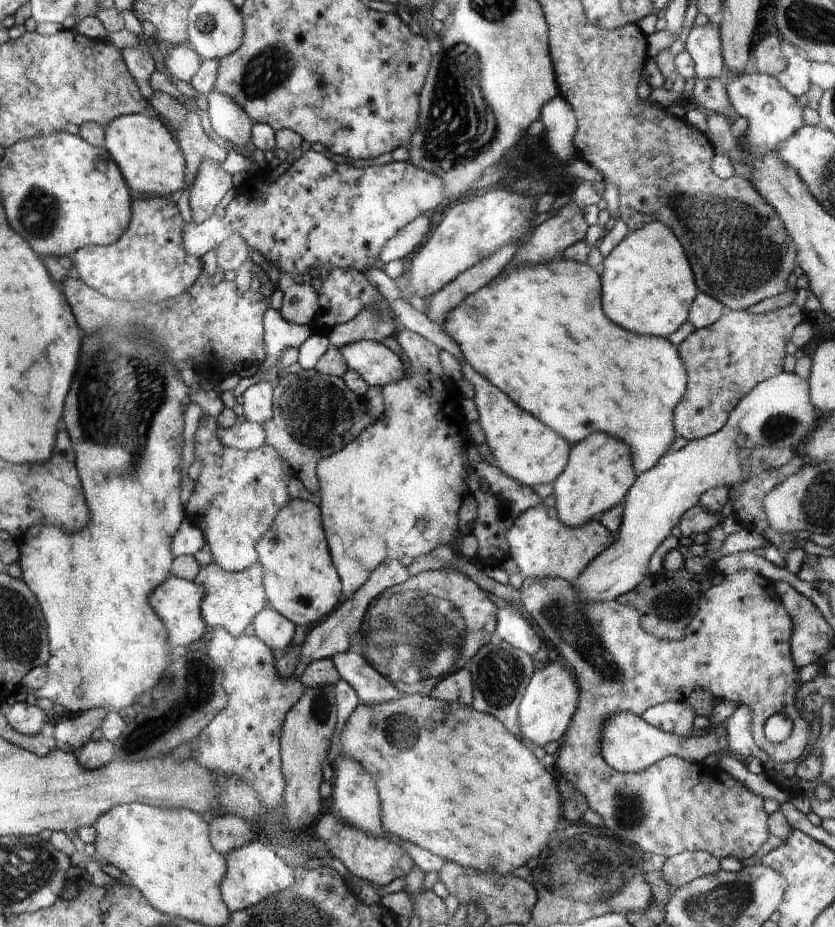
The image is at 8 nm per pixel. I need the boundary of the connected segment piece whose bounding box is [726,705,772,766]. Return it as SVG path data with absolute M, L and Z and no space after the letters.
M740 705L726 720L728 744L730 752L747 761L750 758L759 758L764 766L771 765L772 759L764 750L755 744L750 729L752 713L746 705Z

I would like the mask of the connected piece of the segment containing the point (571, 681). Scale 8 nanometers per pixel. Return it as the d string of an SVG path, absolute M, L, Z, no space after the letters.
M544 645L532 656L533 673L526 685L518 709L522 736L542 748L548 742L561 741L564 738L579 701L579 688L575 678L564 666L550 660L547 650L548 648Z

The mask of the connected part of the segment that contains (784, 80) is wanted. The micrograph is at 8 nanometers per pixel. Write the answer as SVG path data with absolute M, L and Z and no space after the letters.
M802 53L787 57L787 67L776 77L794 98L799 99L810 88L811 61Z

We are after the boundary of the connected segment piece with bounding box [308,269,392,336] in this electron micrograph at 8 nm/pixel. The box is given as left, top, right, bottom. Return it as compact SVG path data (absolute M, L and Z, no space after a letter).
M334 269L331 270L329 272L328 278L326 280L326 282L324 283L319 283L319 290L318 290L318 306L319 306L319 310L318 312L315 314L314 320L308 324L308 326L318 335L324 335L324 336L328 336L328 332L330 332L330 330L332 330L337 324L342 324L345 322L348 322L351 318L354 318L357 316L358 313L361 312L361 309L378 309L379 311L385 312L386 309L388 309L390 312L392 312L392 310L389 308L389 303L387 302L387 300L382 296L382 293L377 289L376 286L374 286L374 284L372 284L365 276L364 273L355 271L354 269Z

